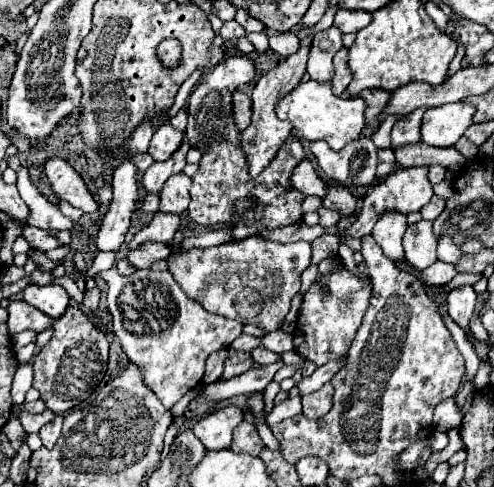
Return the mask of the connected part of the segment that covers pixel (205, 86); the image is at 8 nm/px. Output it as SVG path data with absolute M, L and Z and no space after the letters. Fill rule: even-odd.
M228 56L214 70L208 70L202 82L196 86L188 100L188 124L186 138L192 148L202 152L198 162L198 172L192 176L190 206L188 214L194 222L202 226L232 224L230 232L234 240L244 240L248 236L260 234L264 230L276 230L302 220L302 200L306 198L292 186L292 170L304 160L304 148L300 138L290 136L274 156L268 168L264 168L256 178L250 178L246 154L240 146L240 130L232 116L232 94L236 88L248 84L254 78L254 62L248 56ZM252 200L254 210L238 214L234 202Z

